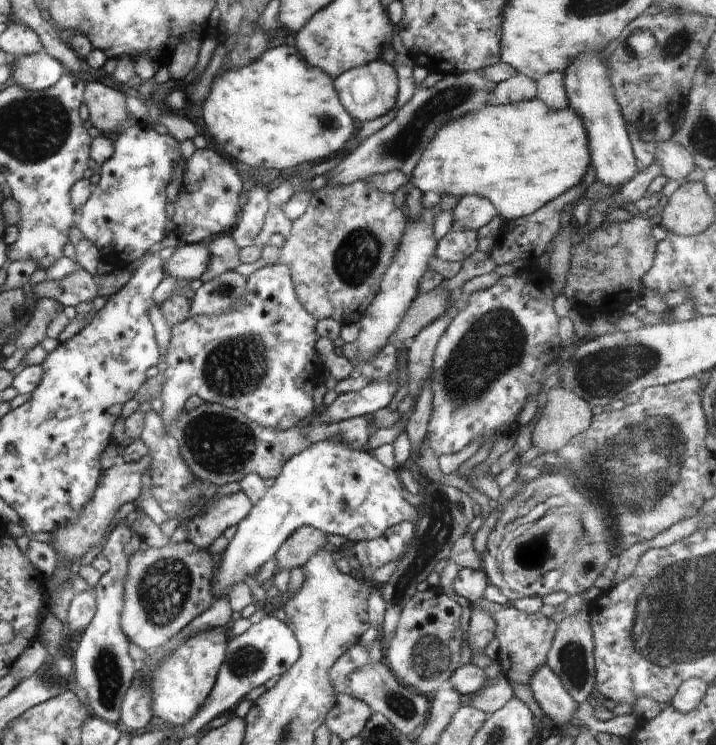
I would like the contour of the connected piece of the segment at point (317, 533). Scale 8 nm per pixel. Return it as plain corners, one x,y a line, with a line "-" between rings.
302,526
295,530
276,552
279,571
284,568
291,570
303,567
310,560
310,556
328,545
327,536
328,534
312,526

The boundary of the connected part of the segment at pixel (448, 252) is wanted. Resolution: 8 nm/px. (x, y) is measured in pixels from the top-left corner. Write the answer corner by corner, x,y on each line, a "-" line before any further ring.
450,230
437,242
435,256
444,262
461,263
477,249
475,230

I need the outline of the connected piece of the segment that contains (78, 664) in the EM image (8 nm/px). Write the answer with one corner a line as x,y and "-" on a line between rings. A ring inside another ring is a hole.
126,517
122,518
110,532
101,554
108,559
108,570
102,574
92,590
95,596
96,610
88,628
82,632
80,640
73,646
74,659
72,673
78,688
86,690
88,711
104,721
119,725
121,704
128,692
129,685
137,674
137,666
130,658
130,641
120,624
124,608
124,582
128,574
128,559
140,551
141,537
130,528

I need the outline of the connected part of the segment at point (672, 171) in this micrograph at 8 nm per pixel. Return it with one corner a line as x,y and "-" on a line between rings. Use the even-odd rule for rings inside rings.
672,139
655,142
655,145
654,162
662,168
662,175
666,178
683,180
698,168
690,151
674,144

